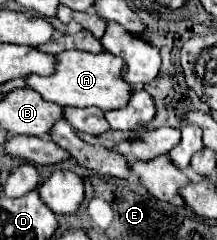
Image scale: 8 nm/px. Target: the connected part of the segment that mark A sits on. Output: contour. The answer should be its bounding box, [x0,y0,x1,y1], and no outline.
[28,50,132,110]

